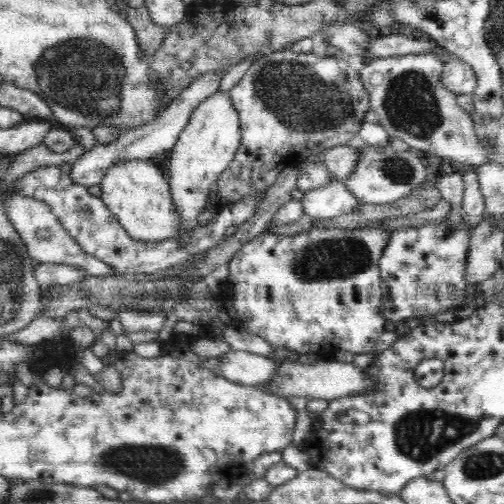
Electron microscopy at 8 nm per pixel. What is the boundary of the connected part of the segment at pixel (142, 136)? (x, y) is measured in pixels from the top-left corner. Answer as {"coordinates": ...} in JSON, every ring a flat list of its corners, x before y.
{"coordinates":[[204,74,200,78,196,78,188,88,182,91,178,96,175,96,174,101,162,114,156,115,152,122,140,126,140,128,128,130,124,134,120,134,114,141,105,144,96,144,89,151,77,160,73,165,72,170,68,173,72,182,77,186,90,187,99,185,104,180,110,166,114,166,120,162,139,158,139,160,147,160,158,158,164,151,170,151,174,148,176,141,179,139,180,133,186,128,191,120,191,116,195,112,195,108,200,103,204,102,208,97,211,97,214,92,220,88,220,78,224,74]]}

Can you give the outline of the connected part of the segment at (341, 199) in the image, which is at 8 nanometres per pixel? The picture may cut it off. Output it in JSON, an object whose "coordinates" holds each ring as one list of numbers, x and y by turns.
{"coordinates":[[333,180,320,188,309,189,301,198,304,214,312,218,334,218,340,214,356,212,360,202,353,198,344,181]]}

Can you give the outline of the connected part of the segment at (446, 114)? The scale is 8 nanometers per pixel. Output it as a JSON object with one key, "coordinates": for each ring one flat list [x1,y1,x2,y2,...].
{"coordinates":[[433,52,402,54,368,62,359,72,359,77,368,91,373,117,381,123,392,139,404,140,417,153,440,156,453,167,475,165,478,168,486,163,487,150,477,142,472,115,458,105,456,93,444,86,441,77,443,66,443,60]]}

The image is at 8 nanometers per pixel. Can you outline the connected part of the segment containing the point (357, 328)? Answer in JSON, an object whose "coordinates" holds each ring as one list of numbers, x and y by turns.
{"coordinates":[[310,227,306,231,294,232,292,235,278,235,275,233,262,233,249,240,244,246,238,249,234,256,231,257,228,267,230,267,230,284,232,284,232,300,231,308,236,310,236,318,242,324,242,328,250,334,256,334,260,338,267,340,271,346,280,351,294,350,298,354,308,354,308,352,318,352,322,348,340,348,340,351,353,352,354,354,362,354,372,352,376,348,377,338,385,331,386,318,384,318,382,310,382,295,381,295,381,276,379,269,379,260,383,255,386,246,390,243,391,236,394,231,381,231,380,229,368,229,366,227,357,227,356,229,345,228,318,228]]}

